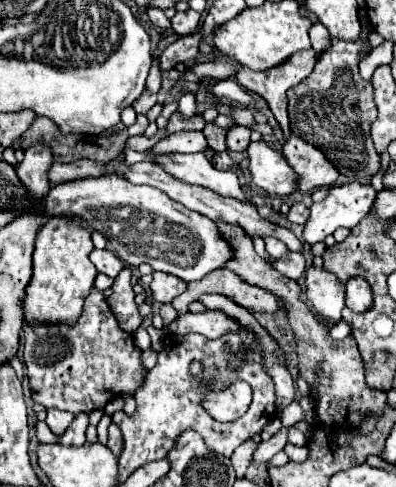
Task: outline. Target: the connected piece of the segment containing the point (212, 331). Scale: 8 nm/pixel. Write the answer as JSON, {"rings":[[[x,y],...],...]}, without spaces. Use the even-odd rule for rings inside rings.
{"rings":[[[206,310],[200,314],[184,314],[178,316],[166,330],[172,334],[190,334],[198,332],[206,338],[222,338],[228,332],[234,332],[240,328],[240,322],[222,310]]]}

